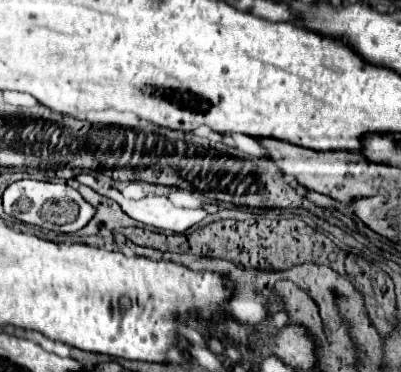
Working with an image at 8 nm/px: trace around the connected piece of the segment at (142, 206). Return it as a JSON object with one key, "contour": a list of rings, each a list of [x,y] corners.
{"contour":[[[80,173],[76,177],[76,181],[82,183],[82,185],[88,185],[96,193],[100,193],[100,195],[116,201],[128,217],[132,217],[132,219],[136,219],[136,221],[140,221],[144,225],[162,229],[162,231],[184,233],[186,229],[190,229],[192,225],[196,225],[198,221],[202,221],[206,217],[204,209],[182,209],[182,207],[172,205],[172,201],[168,197],[148,195],[148,197],[138,199],[138,201],[126,199],[120,191],[116,191],[116,189],[112,189],[108,185],[98,183],[88,173]]]}

